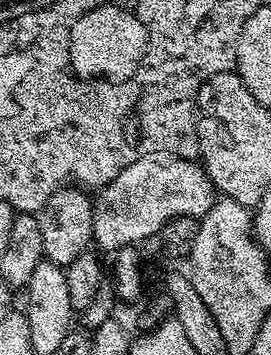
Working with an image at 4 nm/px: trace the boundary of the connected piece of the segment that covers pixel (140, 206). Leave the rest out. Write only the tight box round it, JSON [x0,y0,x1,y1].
[92,153,216,253]

